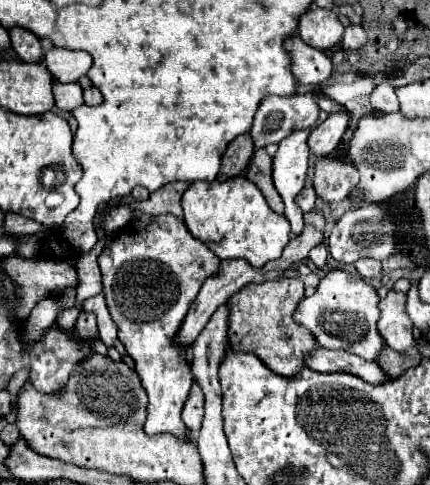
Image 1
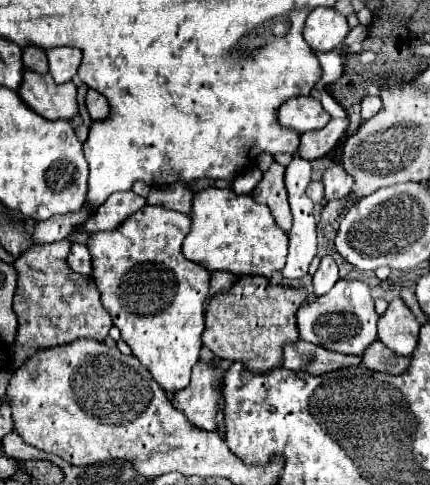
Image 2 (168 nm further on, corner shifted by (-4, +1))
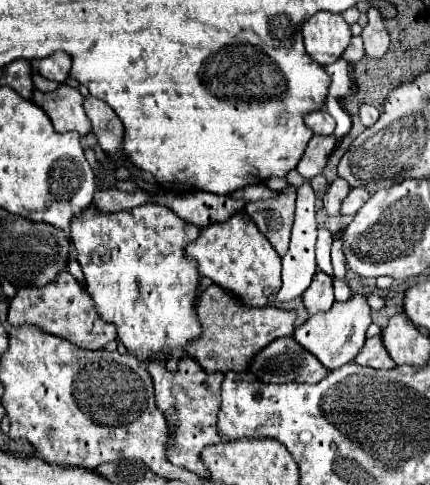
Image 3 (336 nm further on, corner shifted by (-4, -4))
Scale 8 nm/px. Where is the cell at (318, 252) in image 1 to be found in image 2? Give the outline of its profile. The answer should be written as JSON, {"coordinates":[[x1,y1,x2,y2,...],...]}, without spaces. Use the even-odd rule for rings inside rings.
{"coordinates":[[324,256,316,274,314,274,314,292,316,292,316,296,326,294,334,286,336,280,338,280,338,266,336,266,334,258]]}

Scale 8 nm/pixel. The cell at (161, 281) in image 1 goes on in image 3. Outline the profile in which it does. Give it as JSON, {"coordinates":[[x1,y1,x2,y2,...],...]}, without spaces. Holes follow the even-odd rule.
{"coordinates":[[90,203,90,207,86,207,78,217,74,217,70,221,70,241,72,241,74,249,76,249,76,259,78,259,78,263,82,267,82,271,84,271,84,277,86,277,86,291,94,299,96,309,102,315,102,319,106,319,106,321,110,321,110,323,116,325,120,341,138,359,148,359,148,357,154,357,154,355,162,355,164,353,164,355,168,355,170,369,176,369,178,367,178,357,184,357,186,355,186,351,184,351,186,343,192,337,198,337,200,331,202,331,200,329,200,323,196,319,196,309,194,309,196,297,198,297,198,279,200,279,200,275,198,275,198,269,196,269,196,261,192,257,186,257,186,251,184,251,188,243,192,243,192,241,198,239,198,235,200,235,200,227,196,227,192,223,186,225,186,221,182,221,176,213,172,213,170,209,166,209,162,205,154,205,154,203,142,205,142,207,134,207,134,209,128,209,128,211,120,211,120,213,102,213,100,209,96,209,94,203]]}

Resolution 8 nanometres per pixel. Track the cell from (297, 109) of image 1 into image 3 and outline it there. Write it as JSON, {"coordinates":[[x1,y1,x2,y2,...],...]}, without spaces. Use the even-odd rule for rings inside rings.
{"coordinates":[[314,111,306,115,306,125,316,133,316,135,332,135,334,133,334,119,330,117,328,111]]}

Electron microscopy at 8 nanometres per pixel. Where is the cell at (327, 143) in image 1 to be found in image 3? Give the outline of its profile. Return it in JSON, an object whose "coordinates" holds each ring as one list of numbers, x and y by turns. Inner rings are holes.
{"coordinates":[[314,135,308,143,308,149,304,153,304,157,300,159,296,171,304,177,304,179,312,179,316,175,322,173,322,169,326,167,326,161,330,157,330,153,334,151,336,141,334,137,322,137,322,135]]}

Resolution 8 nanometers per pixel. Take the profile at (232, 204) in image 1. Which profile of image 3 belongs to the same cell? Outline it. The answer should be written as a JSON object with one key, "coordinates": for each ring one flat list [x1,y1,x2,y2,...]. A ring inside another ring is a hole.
{"coordinates":[[244,211,222,225,208,225,202,229,200,237,186,247,186,253,198,261,198,273,202,277,208,277,214,285,230,291,230,295,246,303,246,307,268,305,270,297,280,289,280,257]]}

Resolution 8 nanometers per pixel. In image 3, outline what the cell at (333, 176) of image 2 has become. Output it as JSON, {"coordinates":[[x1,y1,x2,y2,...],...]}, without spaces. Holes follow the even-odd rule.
{"coordinates":[[338,177,338,179,334,179,334,181,330,183,330,187,328,187,328,191,324,193,324,199,322,199,324,209,326,209,326,213,328,213,330,217,340,215,342,201,346,199,348,193,350,193,350,185,348,185,344,179]]}

